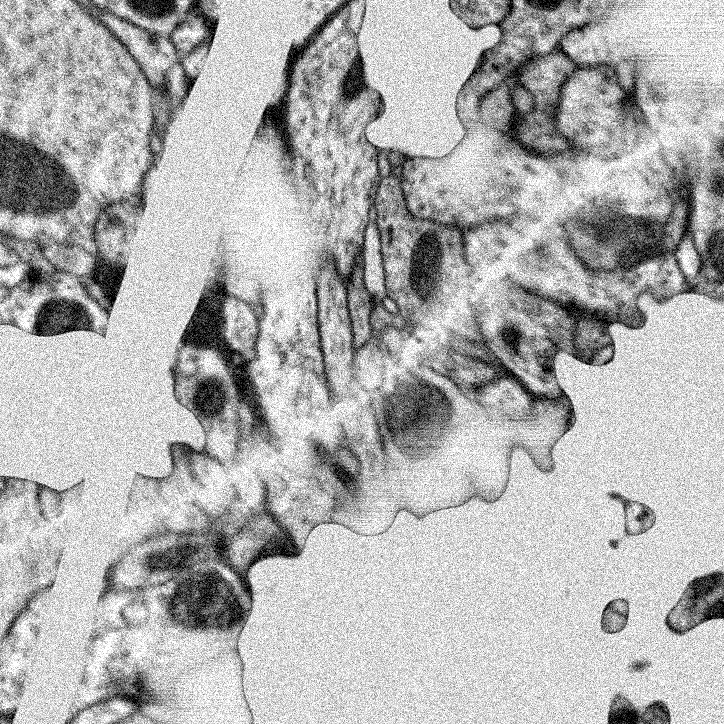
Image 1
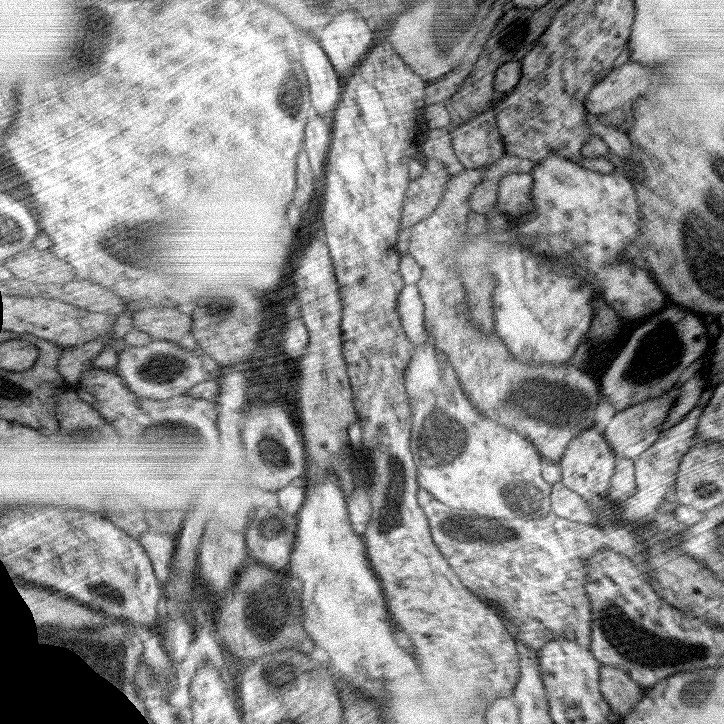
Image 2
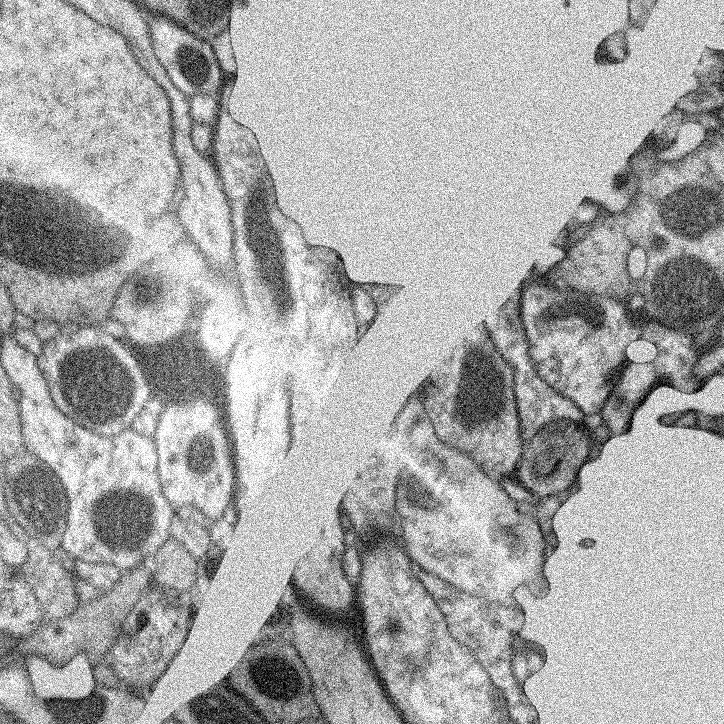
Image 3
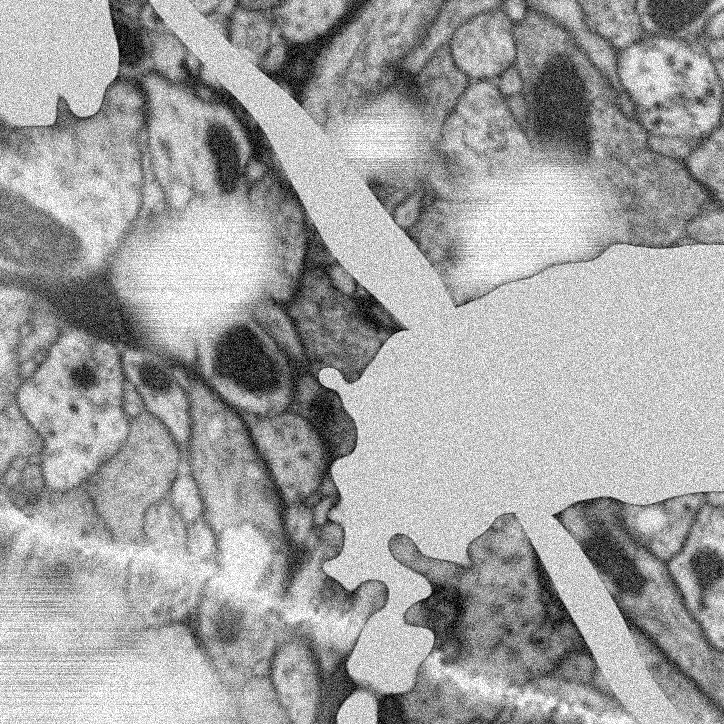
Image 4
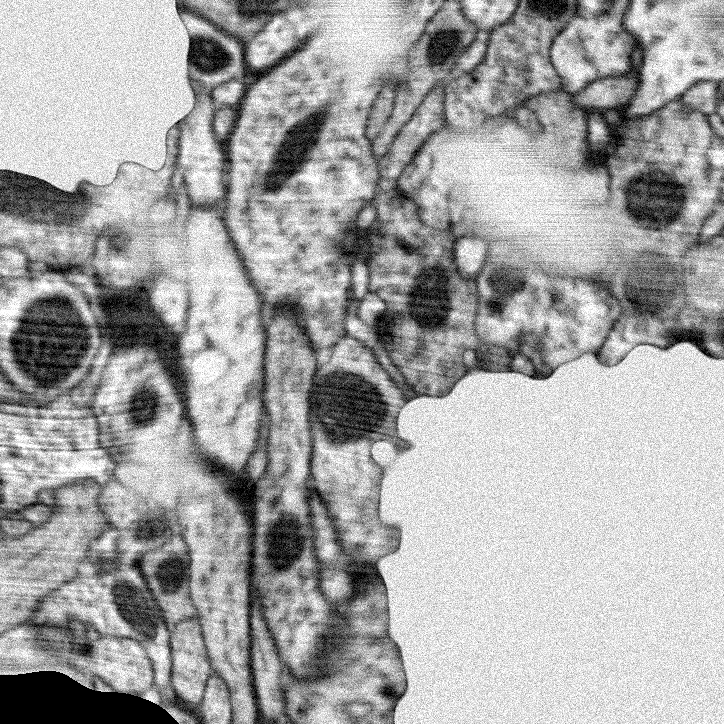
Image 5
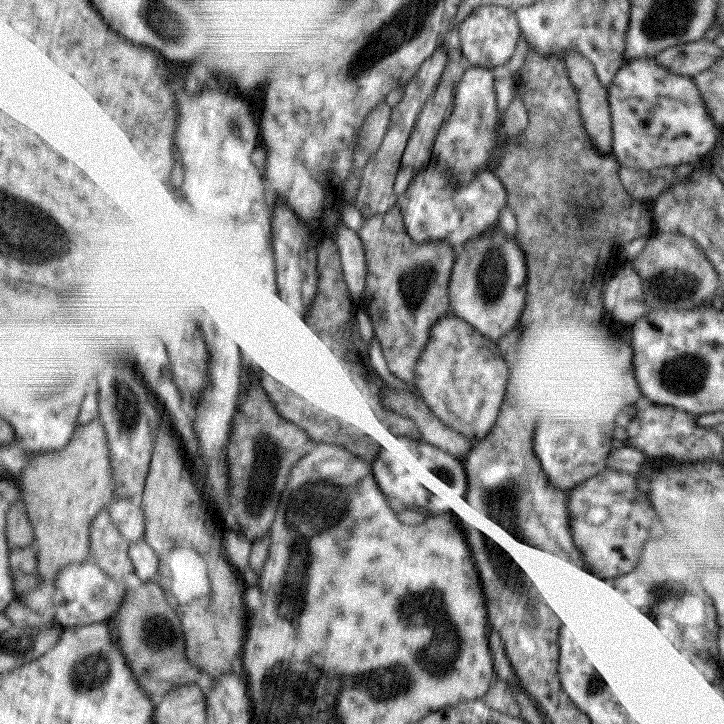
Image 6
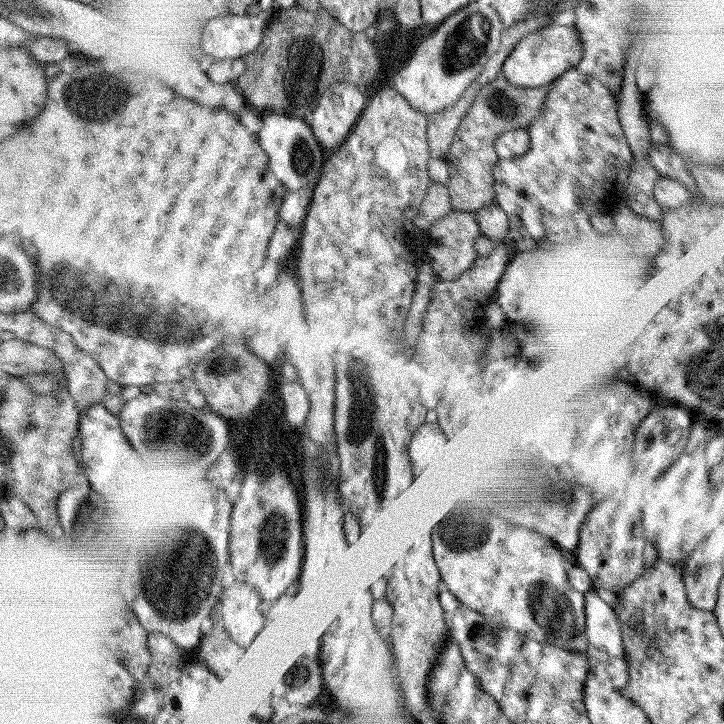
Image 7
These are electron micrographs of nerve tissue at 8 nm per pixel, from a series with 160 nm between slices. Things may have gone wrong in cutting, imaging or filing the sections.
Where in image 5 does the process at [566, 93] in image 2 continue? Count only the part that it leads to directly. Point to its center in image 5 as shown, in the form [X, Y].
[518, 61]

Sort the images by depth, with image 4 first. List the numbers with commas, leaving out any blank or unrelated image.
4, 6, 1, 5, 3, 7, 2

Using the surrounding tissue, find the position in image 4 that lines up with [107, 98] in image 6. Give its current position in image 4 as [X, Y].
[94, 141]

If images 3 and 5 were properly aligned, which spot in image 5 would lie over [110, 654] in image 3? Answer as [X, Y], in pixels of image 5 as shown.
[69, 583]

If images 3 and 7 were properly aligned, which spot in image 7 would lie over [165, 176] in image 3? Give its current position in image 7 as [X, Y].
[239, 258]

